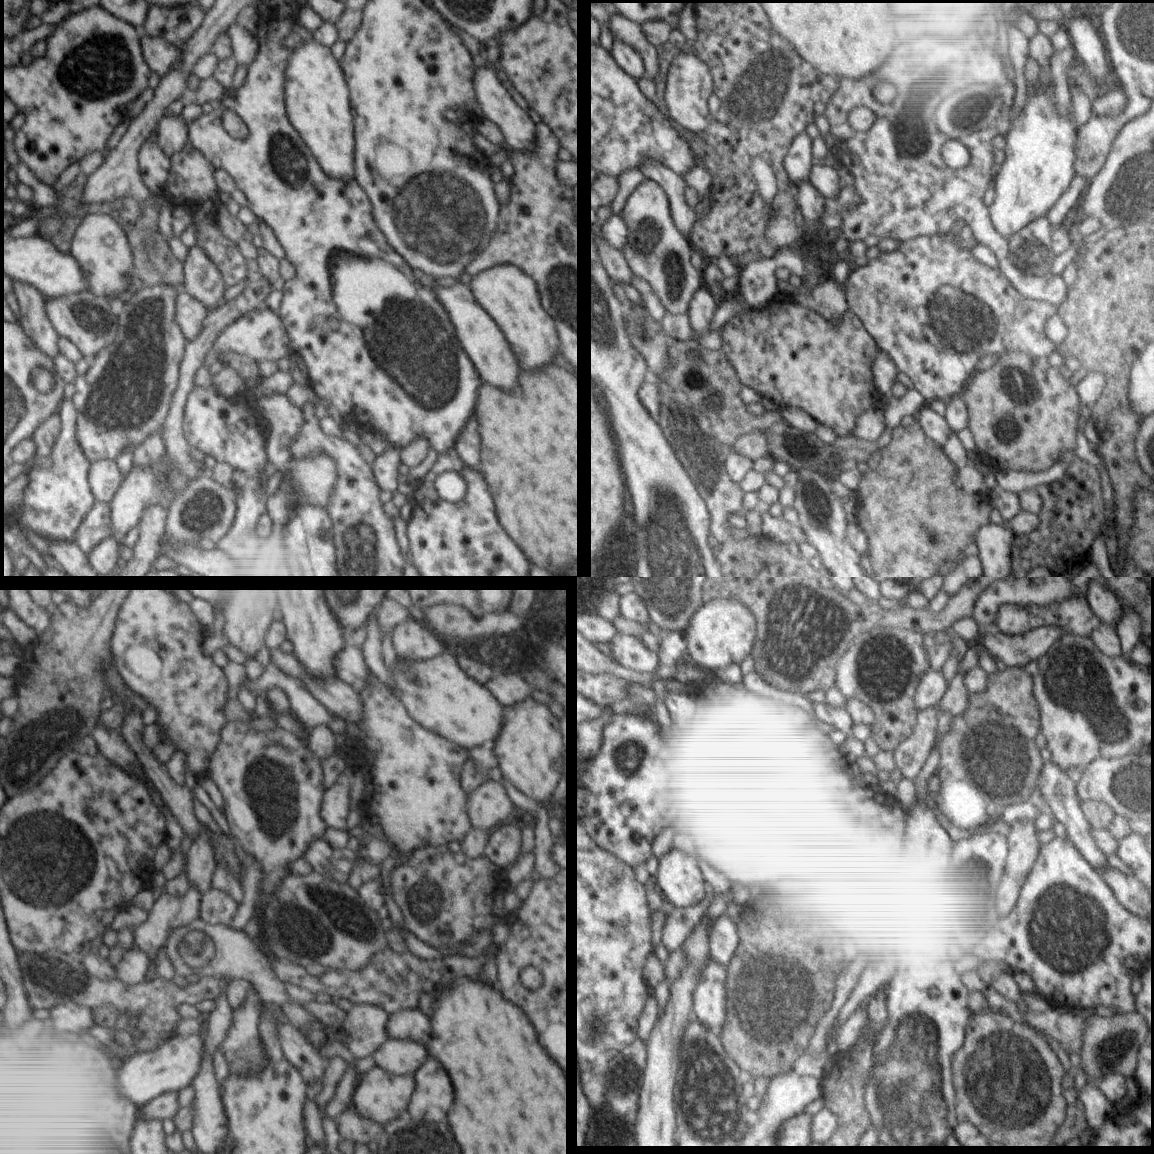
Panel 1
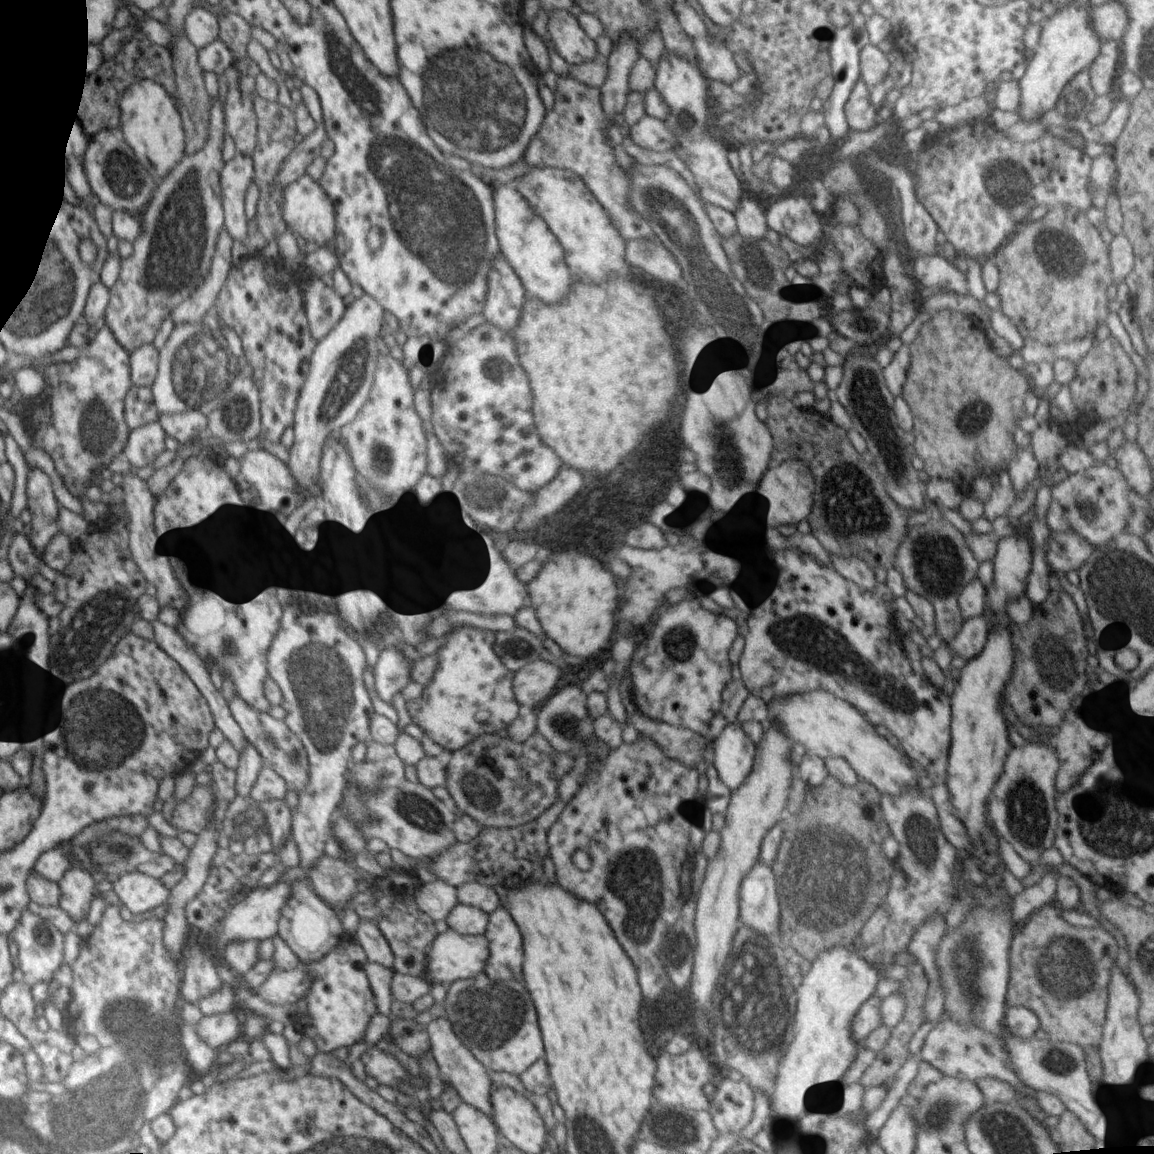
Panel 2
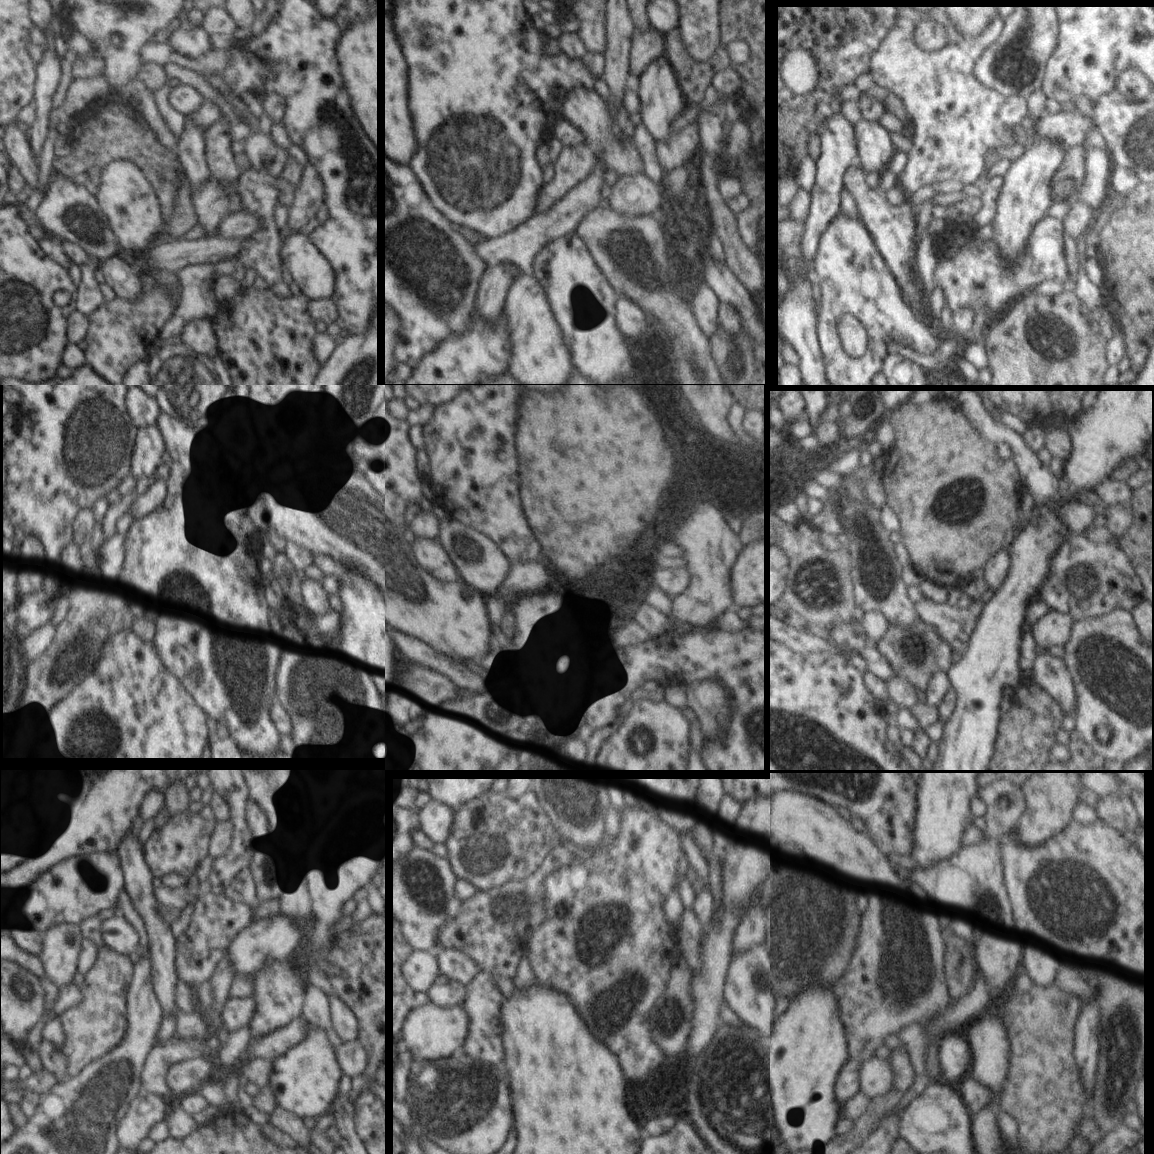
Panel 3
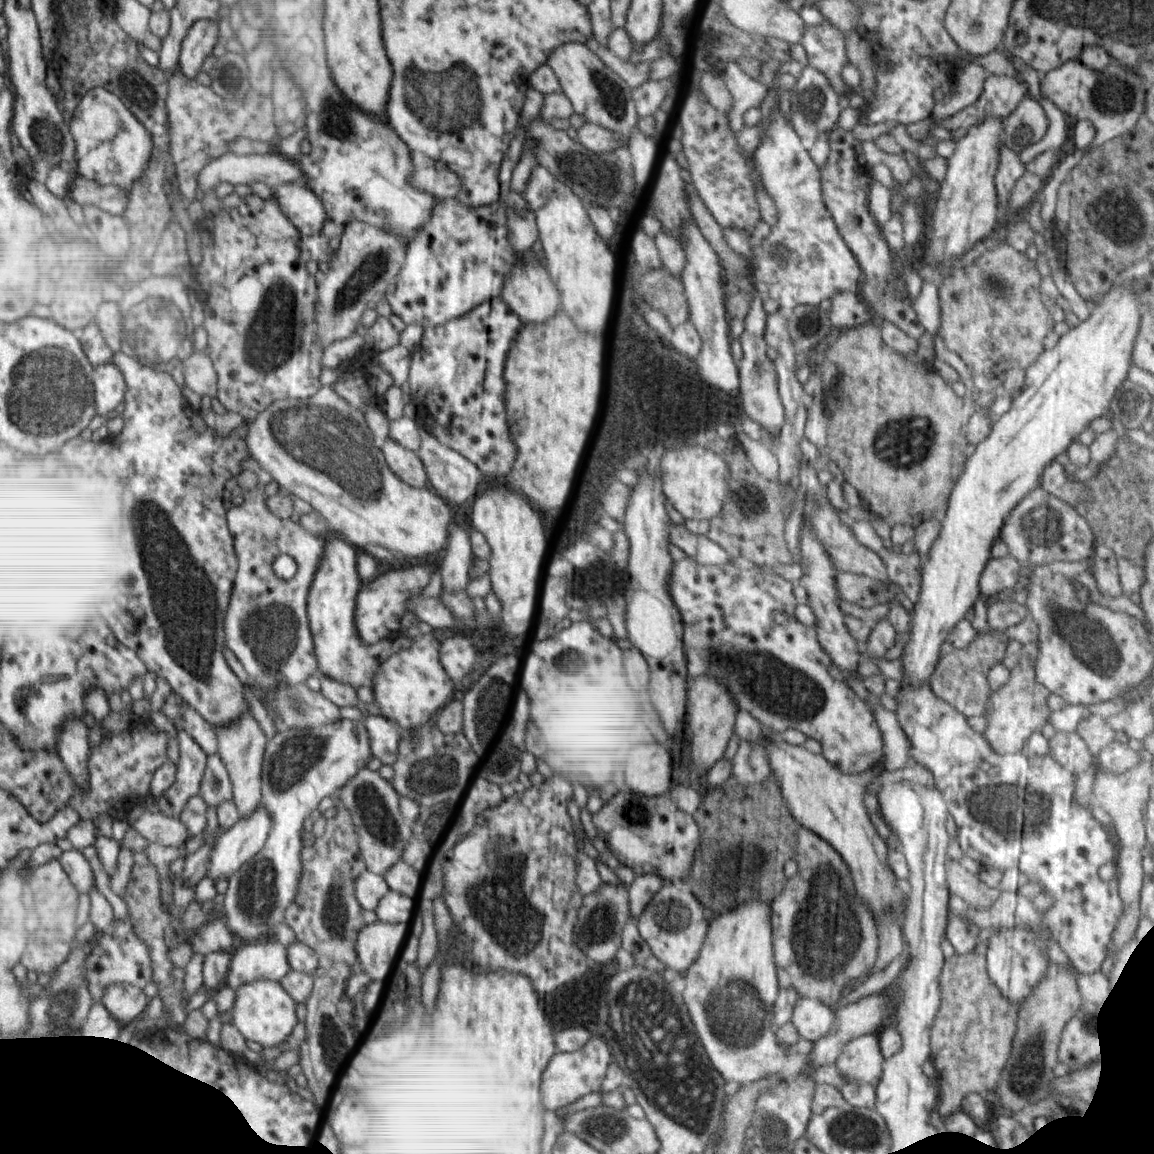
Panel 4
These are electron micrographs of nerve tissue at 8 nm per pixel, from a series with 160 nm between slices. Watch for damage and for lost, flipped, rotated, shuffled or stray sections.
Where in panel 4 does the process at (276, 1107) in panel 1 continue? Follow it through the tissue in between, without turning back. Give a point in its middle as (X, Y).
(263, 1012)

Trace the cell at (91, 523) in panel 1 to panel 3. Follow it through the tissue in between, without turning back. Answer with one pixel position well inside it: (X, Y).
(144, 408)

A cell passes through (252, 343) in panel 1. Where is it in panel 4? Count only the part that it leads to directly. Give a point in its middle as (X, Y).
(301, 206)

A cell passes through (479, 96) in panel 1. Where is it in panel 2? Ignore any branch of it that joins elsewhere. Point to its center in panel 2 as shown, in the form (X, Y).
(573, 46)

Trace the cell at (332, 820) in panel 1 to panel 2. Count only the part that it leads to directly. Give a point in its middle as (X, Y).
(392, 673)

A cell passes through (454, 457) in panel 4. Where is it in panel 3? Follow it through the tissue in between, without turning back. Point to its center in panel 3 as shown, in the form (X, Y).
(480, 563)

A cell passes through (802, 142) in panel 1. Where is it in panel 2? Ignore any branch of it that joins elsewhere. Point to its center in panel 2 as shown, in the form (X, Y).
(845, 57)

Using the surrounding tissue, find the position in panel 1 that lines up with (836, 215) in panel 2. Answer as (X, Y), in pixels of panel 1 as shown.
(802, 336)

